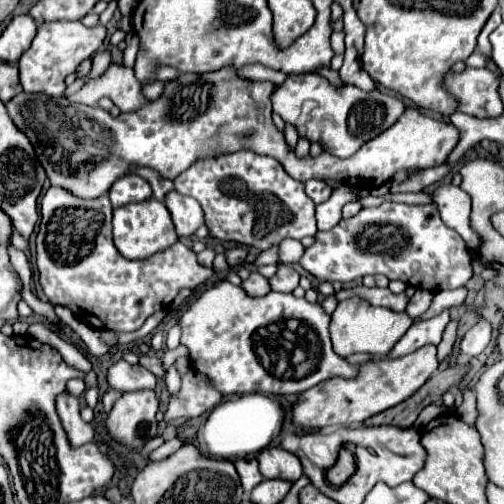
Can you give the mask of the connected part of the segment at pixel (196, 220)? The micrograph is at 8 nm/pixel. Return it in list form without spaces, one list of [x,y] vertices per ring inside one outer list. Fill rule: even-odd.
[[[171,191],[165,195],[165,205],[171,213],[179,237],[191,237],[197,231],[197,227],[203,225],[203,209],[191,197]]]

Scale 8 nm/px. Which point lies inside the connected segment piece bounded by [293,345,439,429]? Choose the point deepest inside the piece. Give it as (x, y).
(381, 384)

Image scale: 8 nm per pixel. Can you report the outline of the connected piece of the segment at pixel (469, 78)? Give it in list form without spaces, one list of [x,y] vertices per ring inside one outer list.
[[[463,71],[459,75],[447,73],[445,85],[449,93],[459,99],[461,113],[469,113],[473,117],[497,117],[503,111],[503,103],[499,97],[499,79],[487,71]]]

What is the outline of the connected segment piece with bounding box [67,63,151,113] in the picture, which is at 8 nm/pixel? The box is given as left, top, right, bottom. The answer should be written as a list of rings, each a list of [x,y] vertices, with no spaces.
[[[111,63],[111,67],[105,71],[103,77],[89,81],[83,89],[79,89],[75,95],[69,95],[67,99],[73,103],[89,105],[89,107],[99,107],[99,99],[109,97],[113,103],[123,111],[131,113],[147,103],[151,103],[143,93],[141,93],[141,83],[137,81],[133,69],[127,69],[123,65]]]

